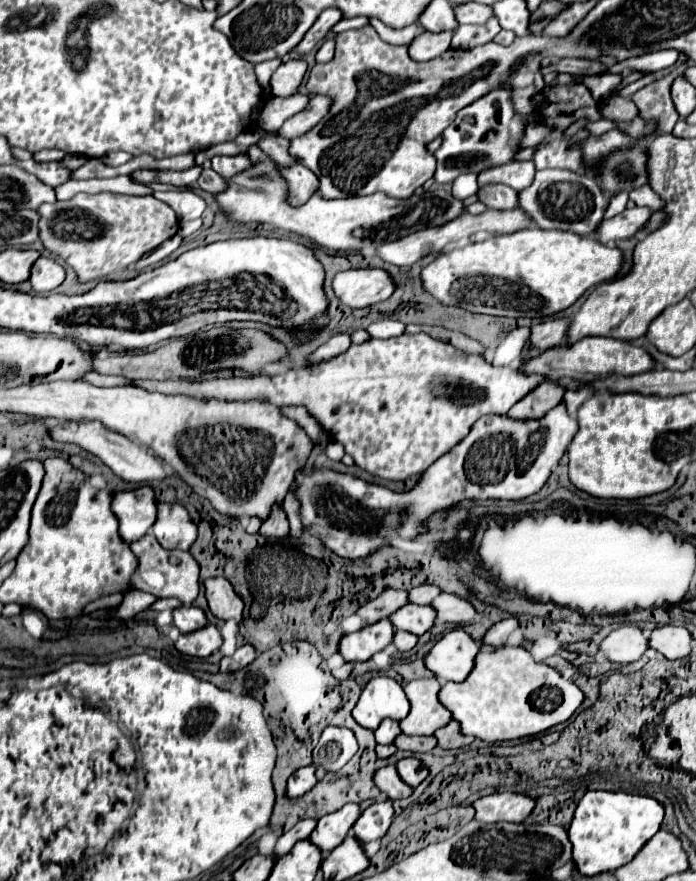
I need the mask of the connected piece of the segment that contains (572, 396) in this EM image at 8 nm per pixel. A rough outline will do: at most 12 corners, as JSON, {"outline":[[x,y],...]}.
{"outline":[[567,391],[563,395],[567,413],[577,415],[579,405],[589,399],[591,391]]}

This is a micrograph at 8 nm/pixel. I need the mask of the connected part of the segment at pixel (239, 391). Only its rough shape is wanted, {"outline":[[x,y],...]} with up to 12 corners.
{"outline":[[425,333],[281,375],[133,379],[303,405],[363,471],[423,473],[545,375]]}

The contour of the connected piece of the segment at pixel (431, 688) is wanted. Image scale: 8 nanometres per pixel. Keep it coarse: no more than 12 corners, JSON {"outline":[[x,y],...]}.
{"outline":[[437,679],[405,685],[407,735],[433,735],[453,715],[437,699]]}

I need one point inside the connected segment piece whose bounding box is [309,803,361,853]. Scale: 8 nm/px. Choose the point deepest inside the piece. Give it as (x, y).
(331, 830)

